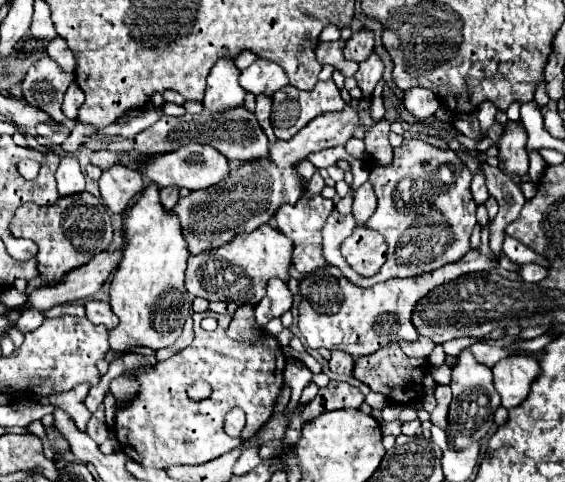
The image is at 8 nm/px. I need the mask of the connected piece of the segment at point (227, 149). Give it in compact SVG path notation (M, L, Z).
M242 108L236 110L226 110L220 114L184 114L180 118L174 116L162 116L156 124L152 124L150 128L142 130L136 134L134 142L134 154L160 154L160 152L170 152L174 150L174 138L192 138L198 144L210 144L216 150L220 150L228 160L262 160L262 156L266 156L266 148L268 148L268 138L264 134L264 130L258 124L258 118L254 112Z

